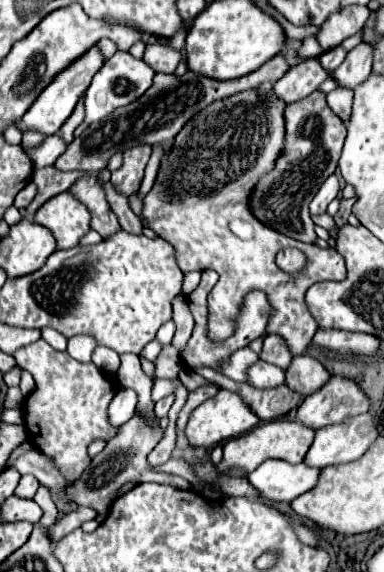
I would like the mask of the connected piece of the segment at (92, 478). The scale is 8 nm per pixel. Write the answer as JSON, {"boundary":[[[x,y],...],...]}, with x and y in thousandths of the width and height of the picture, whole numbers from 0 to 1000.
{"boundary":[[[352,720],[336,738],[326,738],[299,766],[289,766],[273,780],[268,790],[258,790],[242,808],[227,815],[216,832],[190,846],[195,864],[185,867],[206,885],[232,885],[242,888],[258,902],[273,902],[289,888],[299,860],[336,839],[354,839],[359,844],[406,843],[411,846],[443,848],[456,853],[492,853],[492,843],[482,836],[427,827],[393,825],[383,811],[383,794],[409,780],[409,773],[424,766],[424,752],[414,745],[414,731],[398,727],[398,745],[383,741],[388,734],[367,734],[367,720]]]}

